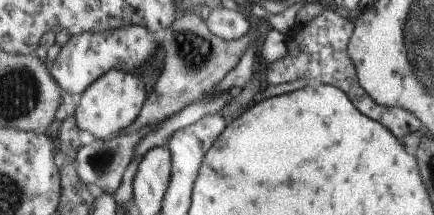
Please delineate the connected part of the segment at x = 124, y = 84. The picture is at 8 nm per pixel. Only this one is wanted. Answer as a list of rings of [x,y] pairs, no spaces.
[[[109,70],[75,98],[74,118],[77,130],[86,131],[99,139],[119,135],[119,130],[125,130],[133,124],[145,98],[143,82],[134,73]]]

